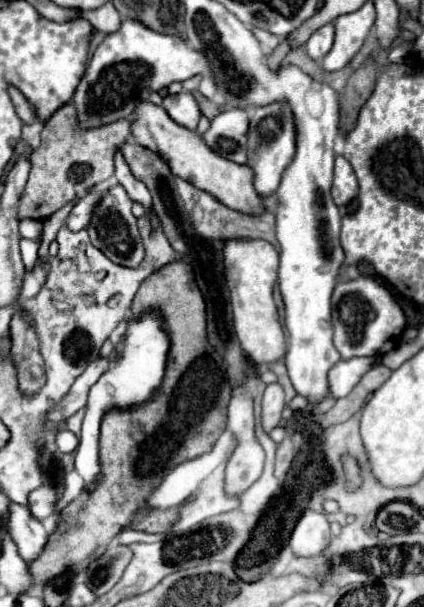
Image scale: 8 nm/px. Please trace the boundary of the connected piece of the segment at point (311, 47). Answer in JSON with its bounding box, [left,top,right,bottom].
[304,23,334,61]

